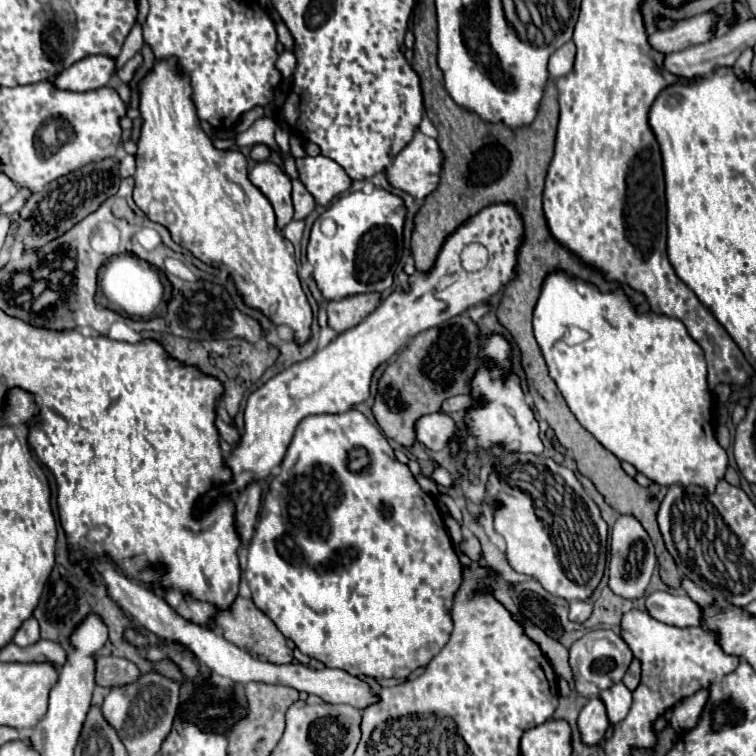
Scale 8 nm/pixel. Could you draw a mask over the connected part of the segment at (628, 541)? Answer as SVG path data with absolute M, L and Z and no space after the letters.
M622 515L612 531L612 551L610 551L610 589L616 595L622 595L626 599L638 599L644 595L644 589L650 583L650 575L656 567L656 555L654 545L646 533L646 529L640 525L640 521L632 515Z

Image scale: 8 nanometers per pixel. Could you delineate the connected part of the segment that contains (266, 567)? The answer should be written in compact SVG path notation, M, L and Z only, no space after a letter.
M350 409L348 413L338 415L312 415L300 421L296 429L296 437L292 437L292 445L280 465L280 475L276 475L270 483L270 491L264 499L262 517L258 521L256 533L250 541L248 561L244 569L244 577L252 591L252 601L256 607L266 613L280 633L286 639L292 639L296 647L326 667L344 669L352 675L366 675L366 677L408 677L418 667L426 667L430 659L440 653L440 649L448 643L452 633L452 601L462 585L462 565L458 555L452 549L452 539L446 533L444 519L438 511L438 505L432 495L424 493L416 483L414 475L410 473L408 465L402 465L396 457L392 447L388 445L386 437L376 429L360 411Z

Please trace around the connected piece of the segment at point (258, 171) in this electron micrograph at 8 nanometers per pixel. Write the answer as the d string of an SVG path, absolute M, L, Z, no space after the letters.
M256 163L252 171L248 171L248 179L264 193L264 197L270 201L270 205L274 207L276 213L276 227L282 229L288 225L288 221L292 221L292 185L290 179L286 177L286 173L274 165L274 163Z

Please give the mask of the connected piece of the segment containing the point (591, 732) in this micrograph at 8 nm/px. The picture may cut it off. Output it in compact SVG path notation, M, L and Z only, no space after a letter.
M598 697L590 699L578 717L578 729L582 735L582 743L588 747L600 745L606 737L608 727L610 727L610 723L608 723L606 709L604 709L602 701Z

